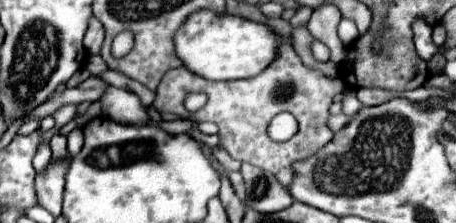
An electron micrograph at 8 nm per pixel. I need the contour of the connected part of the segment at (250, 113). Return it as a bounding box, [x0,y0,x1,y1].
[153,45,345,187]

